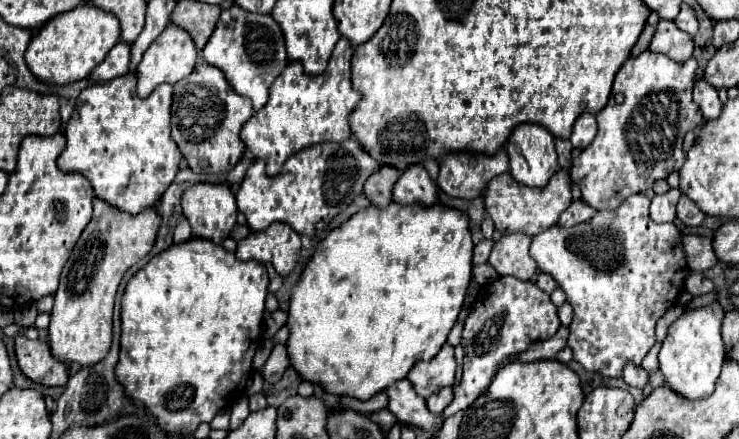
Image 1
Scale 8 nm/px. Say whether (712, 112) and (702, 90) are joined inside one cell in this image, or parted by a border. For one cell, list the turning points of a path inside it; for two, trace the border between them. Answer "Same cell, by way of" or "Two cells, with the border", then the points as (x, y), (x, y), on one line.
Same cell, by way of (708, 110)

